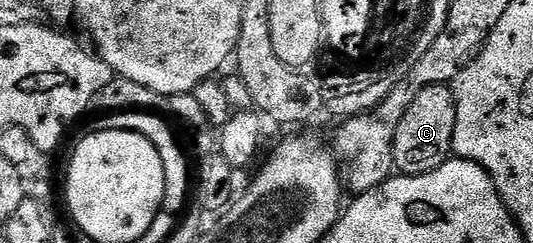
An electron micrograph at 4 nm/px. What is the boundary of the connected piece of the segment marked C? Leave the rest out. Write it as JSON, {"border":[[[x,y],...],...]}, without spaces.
{"border":[[[446,84],[425,86],[421,94],[417,94],[413,106],[405,110],[405,118],[395,131],[393,142],[393,158],[395,168],[404,176],[429,174],[437,170],[437,166],[444,164],[452,155],[453,130],[457,126],[457,110],[455,96]]]}

